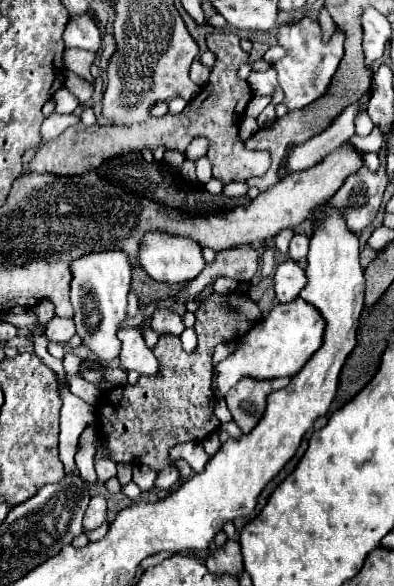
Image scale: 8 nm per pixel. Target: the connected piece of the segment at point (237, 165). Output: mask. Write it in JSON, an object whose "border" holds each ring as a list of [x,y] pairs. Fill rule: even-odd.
{"border":[[[218,31],[206,37],[208,49],[216,55],[216,63],[210,73],[208,85],[204,85],[198,95],[186,105],[186,109],[178,115],[164,115],[160,119],[150,117],[146,123],[96,123],[86,127],[84,123],[76,123],[68,127],[62,135],[54,141],[38,147],[34,161],[30,161],[28,169],[32,173],[56,173],[56,175],[82,175],[86,171],[98,169],[106,159],[116,157],[120,151],[142,151],[144,147],[156,149],[164,145],[166,149],[184,151],[188,143],[204,135],[210,139],[208,159],[212,163],[214,177],[222,179],[224,183],[230,181],[246,181],[250,177],[264,175],[270,167],[270,155],[260,155],[256,151],[244,149],[244,143],[238,137],[238,119],[244,115],[248,105],[248,85],[246,81],[238,79],[236,71],[240,65],[246,63],[248,53],[240,47],[240,37],[236,33]]]}

